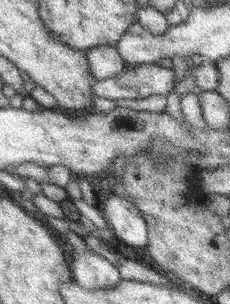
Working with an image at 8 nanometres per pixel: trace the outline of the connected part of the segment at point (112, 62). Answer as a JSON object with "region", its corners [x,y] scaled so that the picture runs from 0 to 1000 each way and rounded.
{"region":[[[396,155],[370,168],[370,191],[396,250],[422,266],[491,253],[552,220],[496,155]]]}

